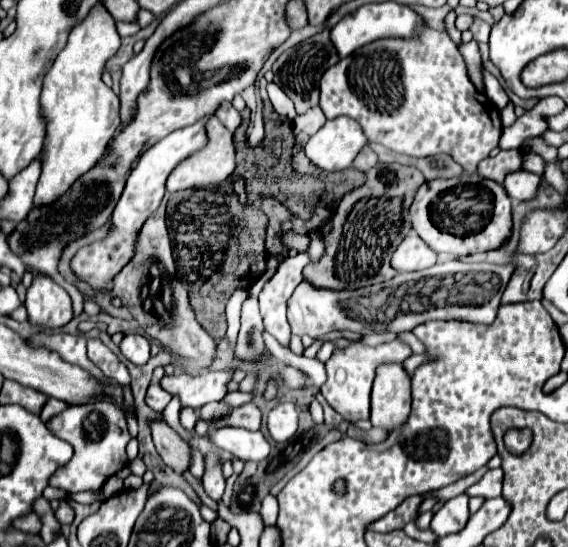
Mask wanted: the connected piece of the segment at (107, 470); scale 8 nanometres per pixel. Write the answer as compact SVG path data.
M114 403L68 407L62 413L54 415L46 425L58 439L66 439L74 447L72 459L64 467L60 467L48 481L50 487L62 489L66 493L98 491L108 477L116 475L128 465L126 445L130 441L130 433L126 427L124 413Z

